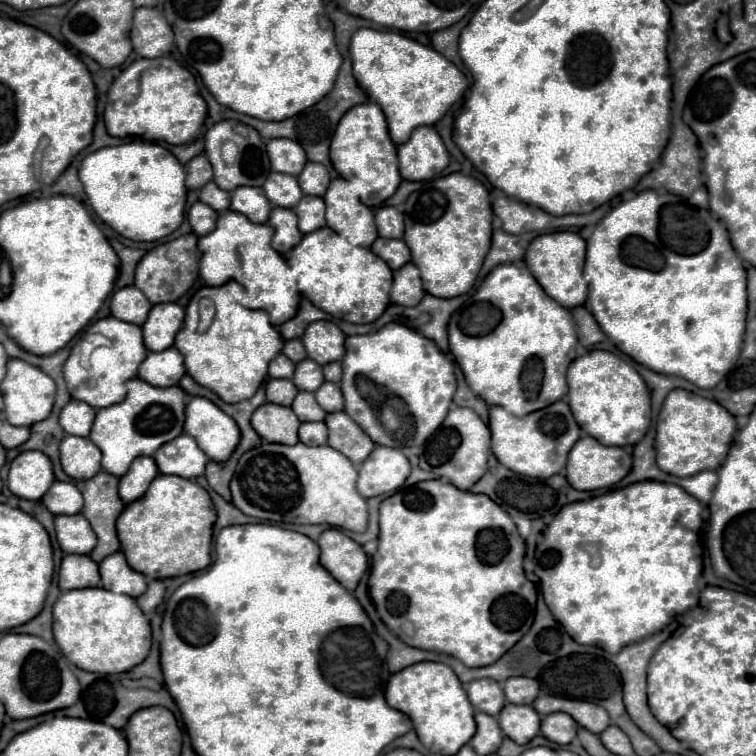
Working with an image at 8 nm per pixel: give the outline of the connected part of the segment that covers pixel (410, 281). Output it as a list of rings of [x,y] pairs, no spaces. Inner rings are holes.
[[[407,263],[395,271],[395,279],[391,287],[391,303],[413,307],[423,299],[423,295],[425,291],[423,291],[421,273],[413,263]]]

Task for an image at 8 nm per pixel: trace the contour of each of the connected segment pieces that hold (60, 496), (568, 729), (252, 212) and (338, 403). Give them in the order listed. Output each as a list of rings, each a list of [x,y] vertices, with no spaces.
[[[55,481],[41,501],[53,515],[79,513],[83,505],[79,489],[73,483],[65,483],[65,481]]]
[[[551,713],[541,721],[541,733],[557,745],[571,743],[577,735],[577,727],[579,725],[567,713]]]
[[[237,187],[231,193],[231,211],[249,217],[253,223],[265,223],[271,213],[271,205],[261,187]]]
[[[325,381],[325,383],[321,385],[321,389],[317,389],[315,399],[317,399],[317,403],[321,405],[321,409],[325,409],[327,413],[343,411],[343,395],[341,395],[341,389],[339,389],[337,383]]]

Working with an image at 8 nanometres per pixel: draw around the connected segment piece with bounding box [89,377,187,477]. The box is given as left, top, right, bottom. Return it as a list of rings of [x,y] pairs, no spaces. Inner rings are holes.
[[[139,377],[127,381],[127,397],[123,403],[97,411],[89,439],[101,449],[101,467],[115,477],[123,477],[131,461],[139,455],[155,455],[155,451],[183,433],[185,425],[185,391],[177,385],[169,389],[153,387]]]

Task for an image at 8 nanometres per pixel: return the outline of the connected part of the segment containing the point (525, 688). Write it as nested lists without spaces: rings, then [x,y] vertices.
[[[509,677],[503,683],[503,691],[509,703],[531,705],[539,693],[539,683],[529,677]]]

